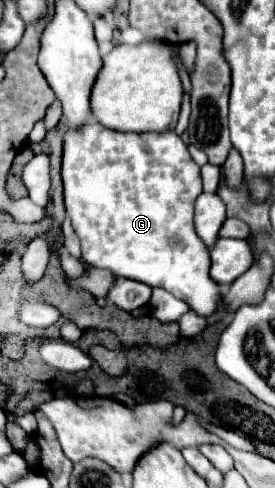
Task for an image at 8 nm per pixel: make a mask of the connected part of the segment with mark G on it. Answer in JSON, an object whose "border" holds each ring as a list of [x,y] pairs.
{"border":[[[91,121],[91,123],[87,123],[87,127],[79,127],[79,131],[69,129],[67,135],[63,137],[61,177],[63,177],[65,211],[67,211],[67,217],[71,219],[71,225],[75,227],[75,233],[79,235],[85,263],[89,263],[93,267],[99,267],[99,269],[107,269],[115,277],[127,277],[127,279],[135,279],[135,281],[141,281],[141,283],[149,283],[149,287],[163,287],[165,291],[169,291],[171,295],[185,301],[191,309],[195,309],[203,317],[211,315],[217,309],[217,305],[221,301],[221,293],[219,293],[219,285],[209,277],[209,265],[211,265],[209,247],[199,239],[199,235],[193,227],[193,207],[195,207],[193,203],[195,203],[197,195],[203,191],[201,189],[199,165],[191,159],[191,155],[187,151],[187,145],[183,145],[183,139],[179,135],[175,135],[173,131],[167,131],[167,133],[125,133],[125,131],[107,129],[107,127],[99,125],[97,121]]]}

